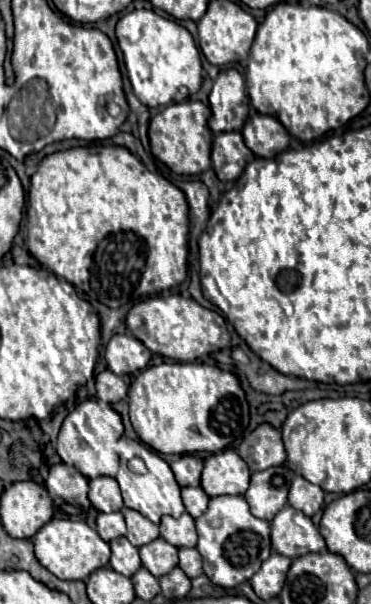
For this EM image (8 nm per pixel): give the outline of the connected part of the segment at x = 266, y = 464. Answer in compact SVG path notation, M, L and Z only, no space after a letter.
M260 424L238 448L238 454L246 460L250 472L280 466L286 460L282 434L270 424Z

